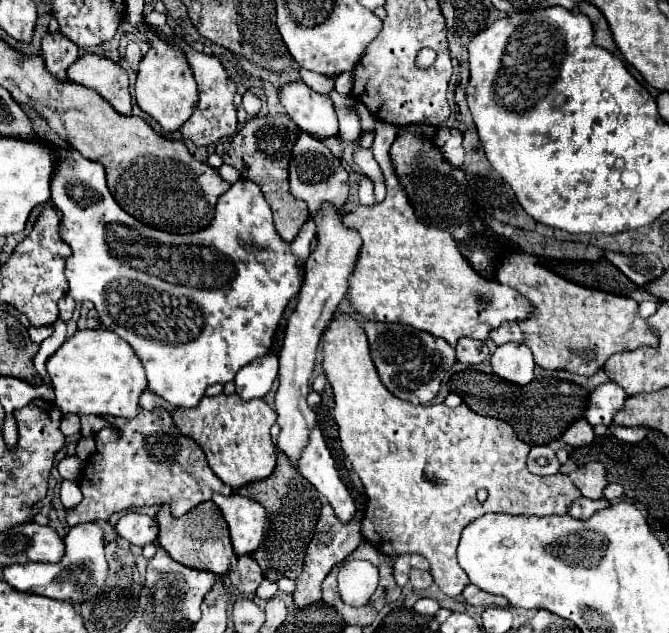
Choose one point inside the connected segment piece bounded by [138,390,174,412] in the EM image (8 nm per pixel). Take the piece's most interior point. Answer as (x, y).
(147, 400)

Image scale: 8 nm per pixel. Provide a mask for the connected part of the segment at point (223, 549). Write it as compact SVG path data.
M206 500L198 506L194 506L190 512L186 512L180 518L174 518L172 514L168 514L168 506L162 504L156 520L160 524L160 536L158 536L158 544L180 564L186 564L190 568L196 570L208 570L214 572L218 576L224 576L228 572L230 566L230 558L234 556L234 548L230 542L230 534L228 534L228 524L220 512L220 508L212 502Z

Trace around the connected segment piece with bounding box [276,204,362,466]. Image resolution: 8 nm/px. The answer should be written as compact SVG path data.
M324 204L322 210L314 216L318 246L306 260L304 284L300 288L296 308L288 318L284 346L278 352L278 360L280 360L280 374L278 374L280 386L276 390L276 414L280 424L278 448L290 458L290 462L294 462L294 466L298 462L298 454L302 454L302 446L306 446L308 432L316 422L316 414L306 404L306 396L310 392L310 376L316 364L318 344L328 322L332 320L336 306L346 296L348 274L350 270L354 270L354 262L362 246L360 234L356 230L342 226L342 214L344 212L340 208Z

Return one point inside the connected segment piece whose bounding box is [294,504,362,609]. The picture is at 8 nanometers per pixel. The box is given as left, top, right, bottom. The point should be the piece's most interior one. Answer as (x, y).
(334, 540)

